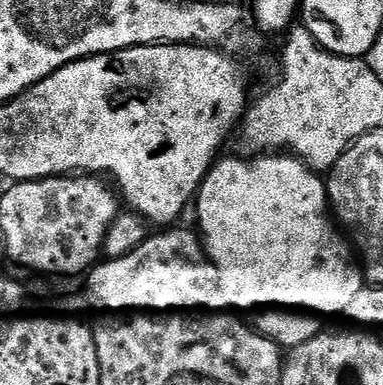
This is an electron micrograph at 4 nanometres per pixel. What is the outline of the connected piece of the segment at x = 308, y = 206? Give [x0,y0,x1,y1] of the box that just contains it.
[195,156,367,348]

